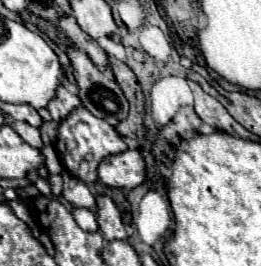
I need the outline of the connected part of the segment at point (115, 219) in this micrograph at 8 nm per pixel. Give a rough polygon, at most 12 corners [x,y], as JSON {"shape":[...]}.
{"shape":[[98,195],[96,221],[106,241],[128,239],[120,211]]}

